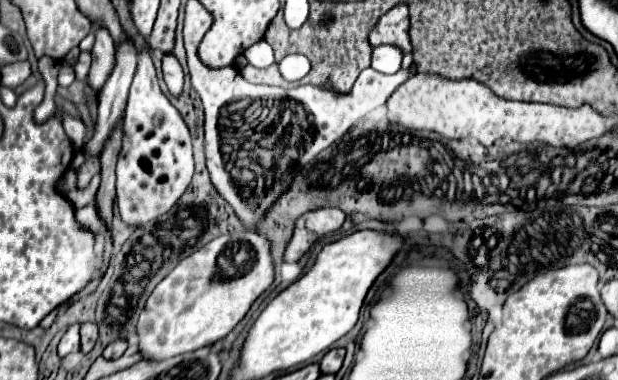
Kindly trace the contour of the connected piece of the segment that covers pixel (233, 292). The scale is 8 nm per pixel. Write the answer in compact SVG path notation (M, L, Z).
M241 231L213 239L205 247L181 259L175 265L175 269L149 295L137 321L137 345L143 359L165 361L169 357L191 353L221 341L245 317L251 303L271 283L273 283L273 261L269 255L269 241L263 235Z

